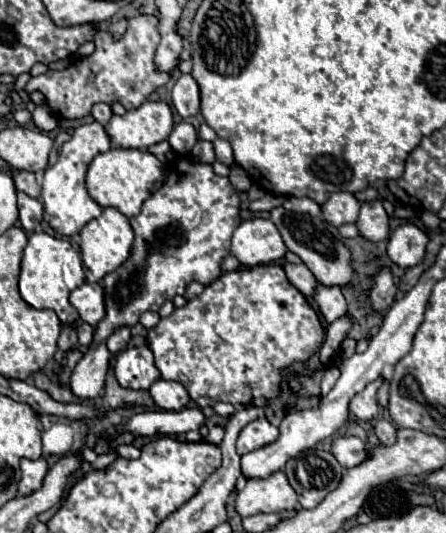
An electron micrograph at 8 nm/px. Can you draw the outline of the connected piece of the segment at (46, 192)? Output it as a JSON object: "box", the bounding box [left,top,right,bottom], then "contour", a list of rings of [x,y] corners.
{"box":[41,122,111,236],"contour":[[[99,122],[83,124],[73,132],[71,140],[67,144],[63,144],[57,164],[45,170],[43,194],[41,194],[43,208],[45,208],[45,220],[57,234],[63,234],[63,236],[79,234],[81,228],[89,220],[93,220],[101,214],[101,206],[87,194],[85,172],[87,172],[91,160],[95,158],[95,154],[107,152],[107,150],[111,150],[111,138],[109,138],[107,130]]]}

